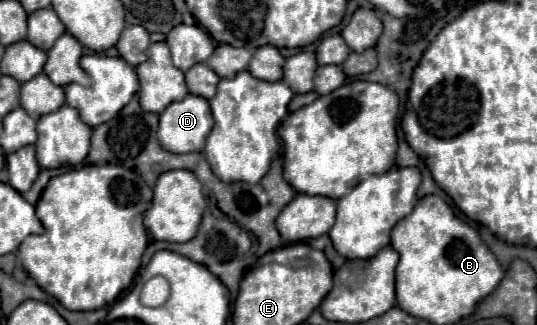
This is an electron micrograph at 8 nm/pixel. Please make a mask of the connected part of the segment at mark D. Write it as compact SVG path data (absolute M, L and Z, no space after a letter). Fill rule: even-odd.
M188 95L182 101L174 101L172 105L168 105L168 109L164 109L164 113L160 113L160 127L158 127L160 147L168 153L202 151L204 143L206 143L206 137L212 131L212 125L214 125L214 117L210 113L208 99Z

